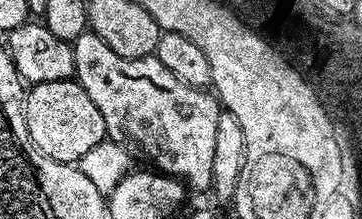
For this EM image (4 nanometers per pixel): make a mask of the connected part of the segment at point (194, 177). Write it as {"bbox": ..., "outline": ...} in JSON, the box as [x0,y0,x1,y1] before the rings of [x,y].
{"bbox":[73,31,221,189],"outline":[[[85,31],[73,41],[73,58],[75,59],[74,79],[78,80],[85,94],[93,98],[93,106],[101,110],[105,118],[106,139],[118,144],[128,144],[136,153],[140,152],[160,173],[182,181],[188,189],[212,187],[214,178],[214,150],[217,141],[217,122],[221,105],[210,91],[194,88],[181,78],[177,78],[154,55],[145,58],[121,58],[113,54],[103,39],[93,31]]]}

